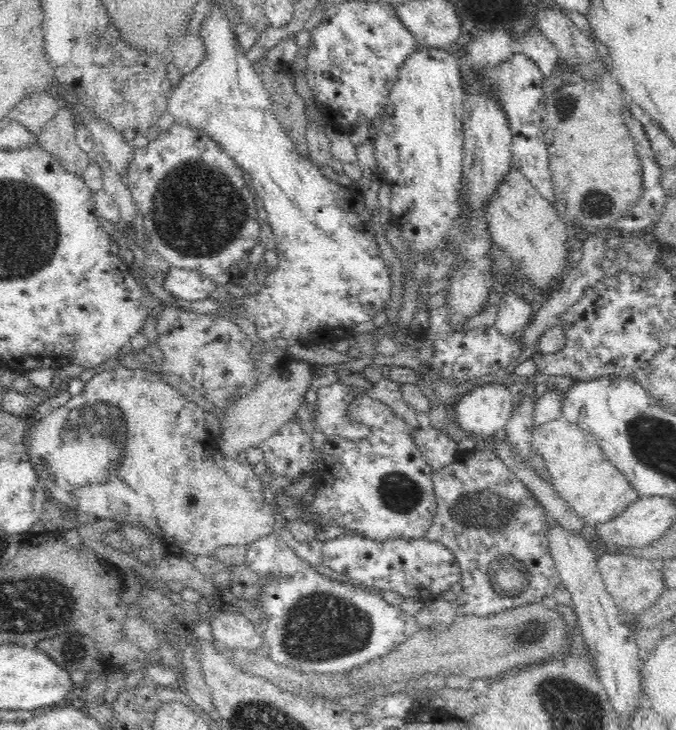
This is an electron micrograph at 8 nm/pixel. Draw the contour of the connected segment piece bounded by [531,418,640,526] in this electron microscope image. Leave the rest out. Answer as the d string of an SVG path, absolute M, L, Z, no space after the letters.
M565 418L537 426L531 436L531 446L544 459L551 485L586 523L597 526L608 522L640 497L631 482L609 461L599 442Z

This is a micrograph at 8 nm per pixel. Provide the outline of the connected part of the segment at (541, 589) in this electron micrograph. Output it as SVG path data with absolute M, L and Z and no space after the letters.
M484 449L483 451L467 450L461 452L458 457L448 463L448 466L435 470L432 473L432 482L436 495L436 514L434 515L432 526L426 531L424 539L438 542L442 546L448 547L448 550L455 554L456 560L460 565L462 591L452 599L452 605L455 607L458 615L476 615L486 617L492 614L500 613L501 611L512 610L512 608L530 605L542 602L545 596L553 596L555 589L562 582L559 572L556 570L554 559L548 552L534 552L538 548L538 544L544 546L544 534L547 534L548 514L543 508L543 505L534 495L527 489L525 484L506 466L506 463L492 451L492 449Z

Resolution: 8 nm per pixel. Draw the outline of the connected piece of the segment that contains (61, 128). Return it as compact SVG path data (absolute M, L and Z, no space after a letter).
M62 106L62 109L41 129L41 132L36 134L37 142L40 143L40 147L53 154L56 158L60 159L60 165L64 167L64 171L74 173L82 176L86 172L86 168L90 166L91 155L84 152L78 147L76 143L76 114L72 109Z

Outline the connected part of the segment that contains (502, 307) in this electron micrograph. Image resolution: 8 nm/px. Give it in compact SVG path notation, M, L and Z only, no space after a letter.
M503 291L503 298L497 308L497 317L492 328L504 336L515 336L522 332L534 314L536 305L514 293Z

